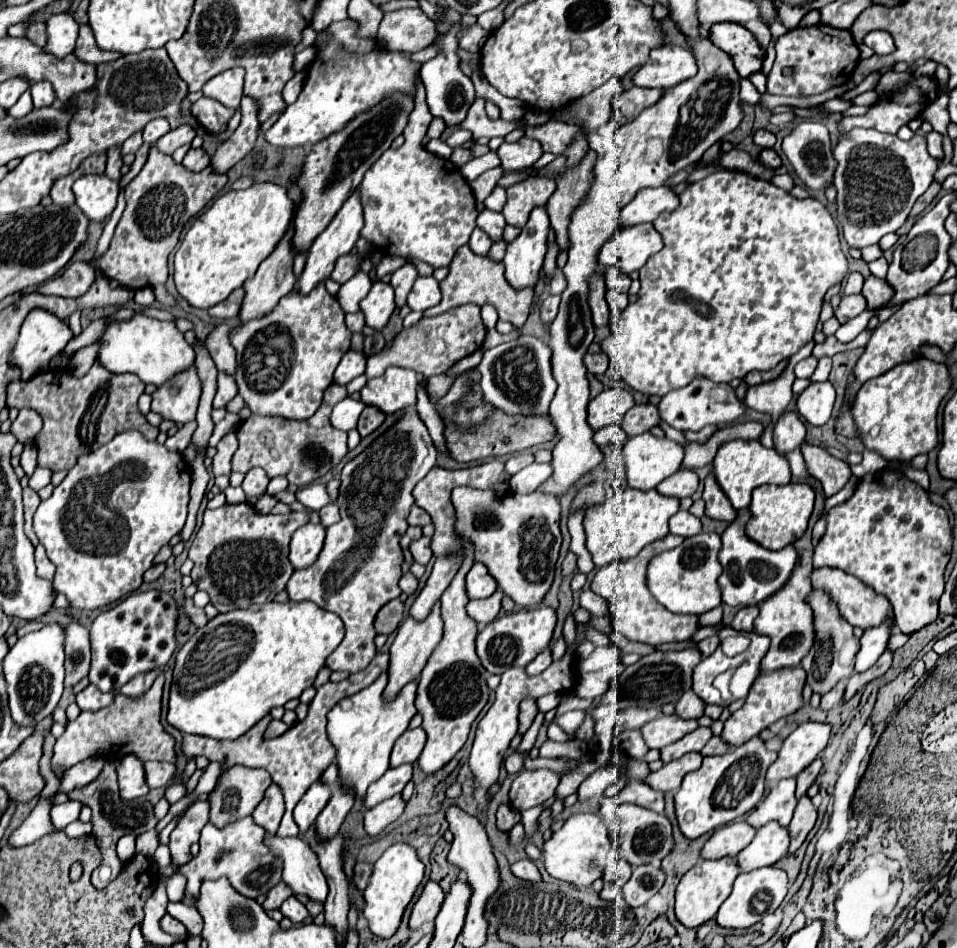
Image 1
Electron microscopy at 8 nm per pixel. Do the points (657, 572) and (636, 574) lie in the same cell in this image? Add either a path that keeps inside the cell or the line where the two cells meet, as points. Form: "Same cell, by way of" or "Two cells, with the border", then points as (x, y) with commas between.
Two cells, with the border (685, 539), (680, 546), (666, 550), (650, 560), (646, 570), (646, 584), (654, 600), (657, 600), (658, 604), (661, 604), (668, 612), (698, 617)

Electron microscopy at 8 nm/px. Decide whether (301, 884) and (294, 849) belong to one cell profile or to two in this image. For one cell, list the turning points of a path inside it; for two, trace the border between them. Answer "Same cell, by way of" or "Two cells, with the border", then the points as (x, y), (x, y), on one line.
Same cell, by way of (298, 867)

